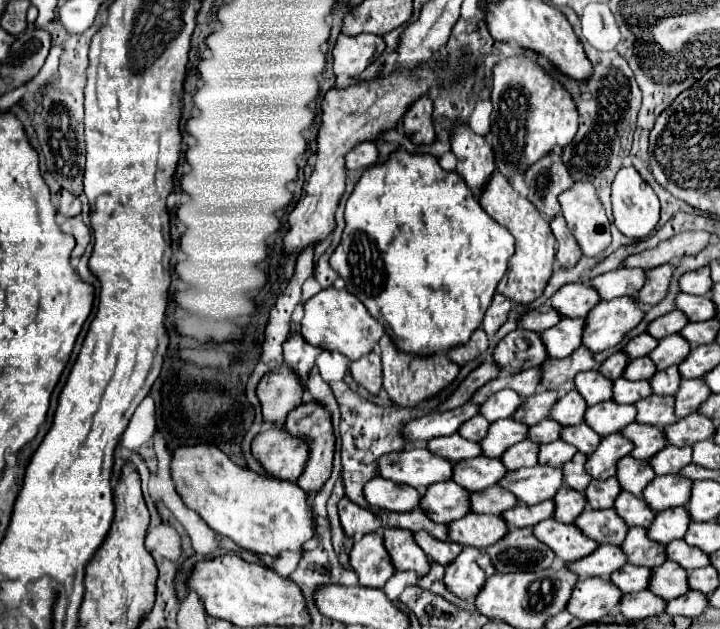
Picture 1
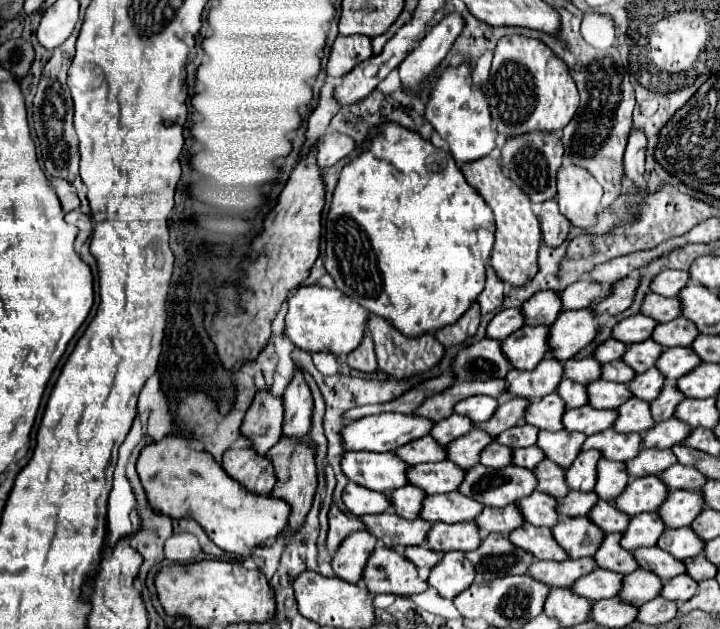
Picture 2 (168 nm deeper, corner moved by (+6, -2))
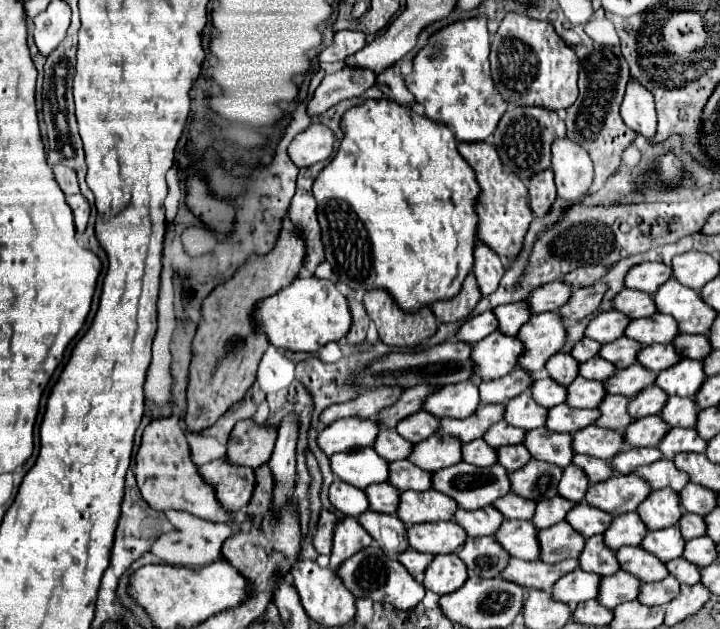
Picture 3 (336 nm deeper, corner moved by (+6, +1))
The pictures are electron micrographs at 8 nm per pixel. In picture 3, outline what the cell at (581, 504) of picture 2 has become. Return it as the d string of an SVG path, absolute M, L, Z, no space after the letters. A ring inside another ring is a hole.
M553 497L553 499L547 499L547 501L541 501L537 505L537 511L535 511L535 517L533 517L533 523L537 529L545 529L545 527L551 527L559 521L563 521L567 517L567 513L575 507L577 503L569 501L569 499L563 499L563 497Z

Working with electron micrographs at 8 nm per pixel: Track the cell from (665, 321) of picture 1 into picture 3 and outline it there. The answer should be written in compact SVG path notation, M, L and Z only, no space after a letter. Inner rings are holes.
M607 311L607 313L599 313L587 327L585 337L597 339L599 343L611 343L619 337L625 335L627 325L631 323L631 319L619 311Z

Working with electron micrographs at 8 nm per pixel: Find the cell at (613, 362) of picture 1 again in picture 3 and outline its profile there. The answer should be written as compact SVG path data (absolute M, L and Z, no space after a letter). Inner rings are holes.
M557 353L549 359L549 363L545 365L545 369L549 371L549 375L561 383L561 385L571 385L575 381L575 377L579 375L579 361L573 359L569 353Z

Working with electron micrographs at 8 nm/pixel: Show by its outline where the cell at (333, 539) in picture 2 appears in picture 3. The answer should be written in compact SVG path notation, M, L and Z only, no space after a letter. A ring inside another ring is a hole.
M327 509L321 511L321 519L319 519L319 525L317 525L317 533L313 537L313 545L319 553L323 555L329 555L331 553L331 543L333 543L333 531L335 531L335 525L337 525L339 517Z

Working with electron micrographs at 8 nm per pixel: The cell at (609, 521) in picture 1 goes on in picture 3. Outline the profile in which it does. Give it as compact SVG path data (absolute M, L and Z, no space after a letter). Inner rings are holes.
M567 521L555 523L553 527L539 531L541 561L559 563L569 557L579 557L585 547L585 537L575 531Z

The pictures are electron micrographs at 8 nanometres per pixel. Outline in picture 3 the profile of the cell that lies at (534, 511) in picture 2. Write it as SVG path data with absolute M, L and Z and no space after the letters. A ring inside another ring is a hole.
M509 493L501 499L497 499L497 503L493 503L507 519L527 519L531 521L535 515L535 507L537 503L531 499L525 499L517 493Z

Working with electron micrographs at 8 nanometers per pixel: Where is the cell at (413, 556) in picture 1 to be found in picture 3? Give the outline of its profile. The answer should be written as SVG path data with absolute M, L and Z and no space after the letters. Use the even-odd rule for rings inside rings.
M369 545L365 549L361 549L359 553L355 553L353 557L349 557L339 569L337 575L343 579L345 587L355 595L355 597L369 597L373 601L381 601L381 603L391 603L397 609L407 611L409 607L417 605L423 595L425 595L425 587L421 583L417 583L409 571L395 559L389 559L381 547L377 545Z

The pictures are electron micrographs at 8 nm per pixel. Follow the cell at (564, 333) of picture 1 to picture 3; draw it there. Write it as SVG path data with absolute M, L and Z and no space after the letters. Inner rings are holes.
M495 331L493 335L479 341L473 349L473 359L477 359L479 369L477 377L489 381L511 373L519 365L523 351L525 345L519 337L509 337L501 331Z

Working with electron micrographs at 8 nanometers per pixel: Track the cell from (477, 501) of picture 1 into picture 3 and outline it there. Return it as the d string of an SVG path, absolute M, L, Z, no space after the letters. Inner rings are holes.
M405 491L401 493L401 503L397 517L407 523L427 523L427 521L451 521L457 511L457 501L441 495L439 491Z

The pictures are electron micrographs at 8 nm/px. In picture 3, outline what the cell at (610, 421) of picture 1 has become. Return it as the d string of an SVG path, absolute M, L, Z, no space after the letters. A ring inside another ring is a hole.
M561 403L561 405L549 409L545 427L551 431L559 431L559 433L575 433L575 431L585 429L587 425L595 423L595 419L599 415L601 415L599 409L573 409L573 407Z

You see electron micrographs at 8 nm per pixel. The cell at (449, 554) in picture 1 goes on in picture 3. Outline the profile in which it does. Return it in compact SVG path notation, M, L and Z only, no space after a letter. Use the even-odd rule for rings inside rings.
M407 549L399 555L399 563L405 565L405 569L419 579L419 575L427 569L427 565L433 561L433 557L429 553L419 553L419 551L413 551L413 549Z

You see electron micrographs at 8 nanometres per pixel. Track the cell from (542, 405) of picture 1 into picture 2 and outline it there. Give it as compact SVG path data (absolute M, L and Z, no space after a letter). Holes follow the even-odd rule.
M525 398L505 400L505 402L499 404L499 408L495 410L495 414L493 414L493 418L489 422L475 424L475 428L485 430L489 436L497 436L497 434L501 434L507 428L523 426L525 424L523 414L525 414L527 406L529 406L529 400L525 400Z

